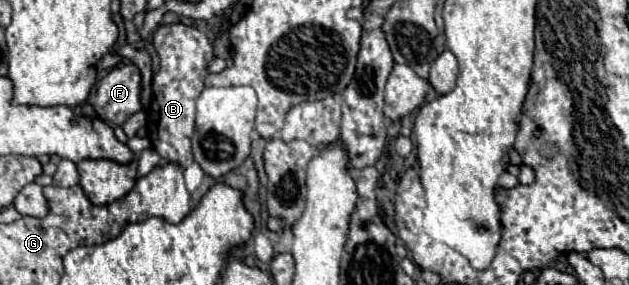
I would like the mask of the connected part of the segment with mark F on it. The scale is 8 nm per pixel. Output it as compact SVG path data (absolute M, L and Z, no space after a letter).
M135 64L109 70L97 84L95 112L101 120L121 126L131 114L141 110L141 72Z

